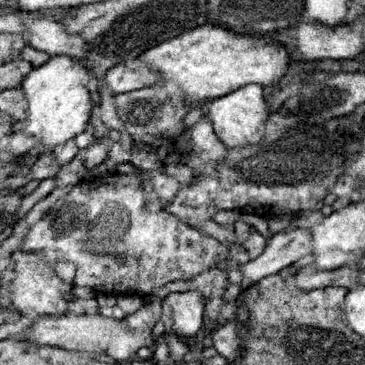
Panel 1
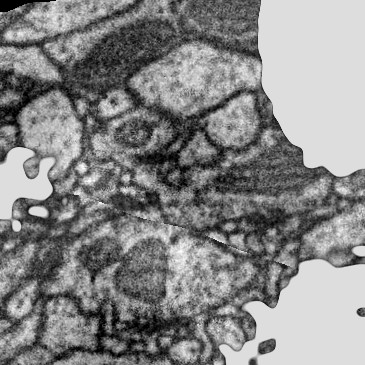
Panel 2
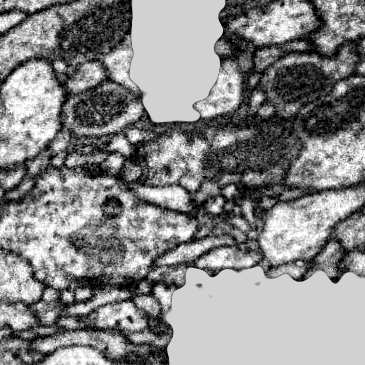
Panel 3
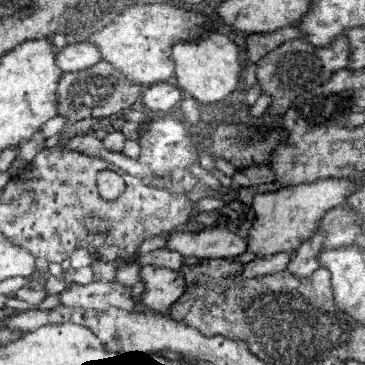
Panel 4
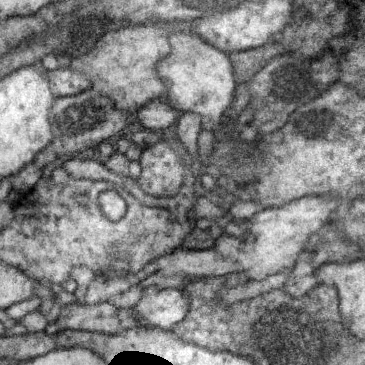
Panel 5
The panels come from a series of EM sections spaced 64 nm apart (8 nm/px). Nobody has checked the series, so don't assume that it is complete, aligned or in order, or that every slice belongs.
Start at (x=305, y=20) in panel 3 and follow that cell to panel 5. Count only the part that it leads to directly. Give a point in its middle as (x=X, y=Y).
(x=248, y=26)

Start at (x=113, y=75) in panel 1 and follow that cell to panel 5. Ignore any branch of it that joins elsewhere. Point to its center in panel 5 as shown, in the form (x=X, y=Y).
(x=62, y=82)

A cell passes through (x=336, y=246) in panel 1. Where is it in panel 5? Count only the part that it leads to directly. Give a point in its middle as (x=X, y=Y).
(x=276, y=236)

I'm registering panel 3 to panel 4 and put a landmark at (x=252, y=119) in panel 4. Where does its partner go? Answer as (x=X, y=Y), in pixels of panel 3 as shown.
(x=251, y=134)

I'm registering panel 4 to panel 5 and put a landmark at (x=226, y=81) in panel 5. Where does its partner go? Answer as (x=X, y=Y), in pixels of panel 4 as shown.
(x=229, y=65)

